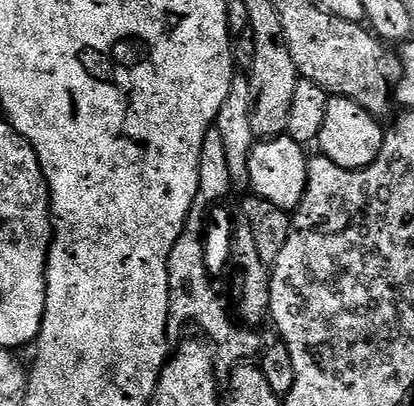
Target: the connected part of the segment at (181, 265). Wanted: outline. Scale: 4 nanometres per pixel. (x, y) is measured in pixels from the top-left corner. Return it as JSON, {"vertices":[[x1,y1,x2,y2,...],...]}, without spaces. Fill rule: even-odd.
{"vertices":[[214,126,209,129,207,138,203,138,203,150,199,154,197,197,183,226,183,234,179,234,179,242,175,242,169,259,169,338,173,342,180,341,186,335,185,327,188,324,198,328,202,332,198,333,215,349,215,363,221,370,232,370,239,364,260,357,263,352,261,336,257,333,260,331,242,326,231,312,221,312,217,296,209,292,211,268,205,265,205,211,212,206,216,196,230,194,232,187,230,167,227,166,226,144,223,143,220,131]]}

